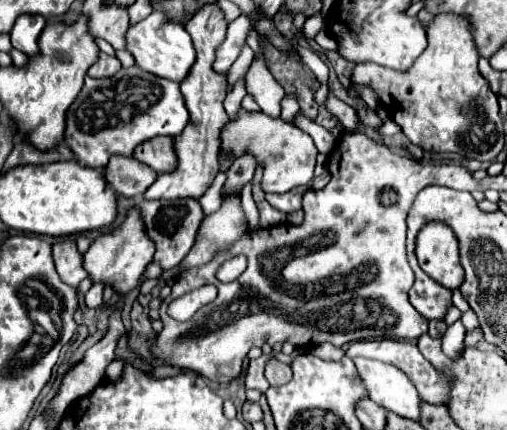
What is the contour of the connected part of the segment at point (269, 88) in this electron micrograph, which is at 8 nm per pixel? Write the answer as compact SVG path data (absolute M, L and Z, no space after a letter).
M250 32L248 46L252 46L256 56L254 56L254 62L246 74L246 92L248 92L248 96L254 98L254 102L260 106L262 112L276 118L280 114L280 100L284 96L284 88L276 82L276 78L266 68L256 32Z

